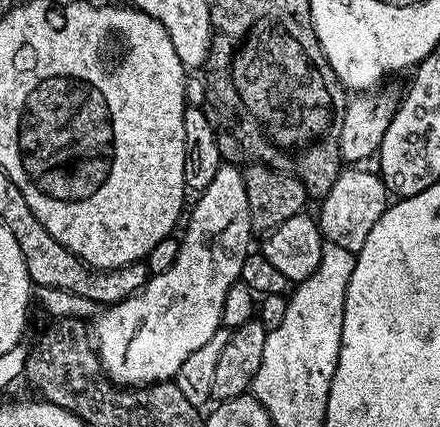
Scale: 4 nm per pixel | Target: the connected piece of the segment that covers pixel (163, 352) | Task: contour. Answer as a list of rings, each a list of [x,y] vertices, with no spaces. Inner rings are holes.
[[[223,163],[221,168],[216,170],[216,176],[212,182],[209,182],[206,189],[200,192],[198,201],[189,209],[191,221],[188,222],[186,228],[181,233],[178,253],[176,254],[176,262],[172,262],[172,266],[168,266],[168,270],[156,272],[146,281],[140,292],[132,294],[128,298],[124,298],[118,304],[111,304],[105,310],[102,310],[92,324],[92,340],[96,345],[98,359],[102,362],[102,369],[110,377],[111,381],[118,386],[145,386],[148,384],[160,384],[163,382],[173,381],[174,376],[180,370],[180,366],[184,363],[184,358],[188,358],[188,354],[200,350],[200,346],[204,346],[204,342],[208,342],[208,338],[212,338],[212,334],[216,334],[216,330],[222,327],[222,311],[224,310],[224,294],[228,294],[228,286],[232,286],[243,275],[242,267],[246,264],[246,251],[250,248],[250,236],[252,237],[252,229],[250,227],[250,211],[248,210],[248,194],[244,190],[244,182],[242,181],[243,169],[233,164]]]

